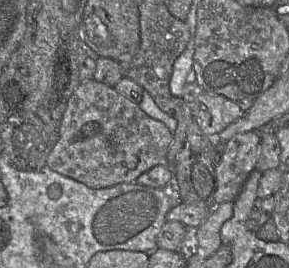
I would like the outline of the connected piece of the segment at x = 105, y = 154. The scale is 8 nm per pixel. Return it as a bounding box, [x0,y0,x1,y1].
[47,79,173,189]

